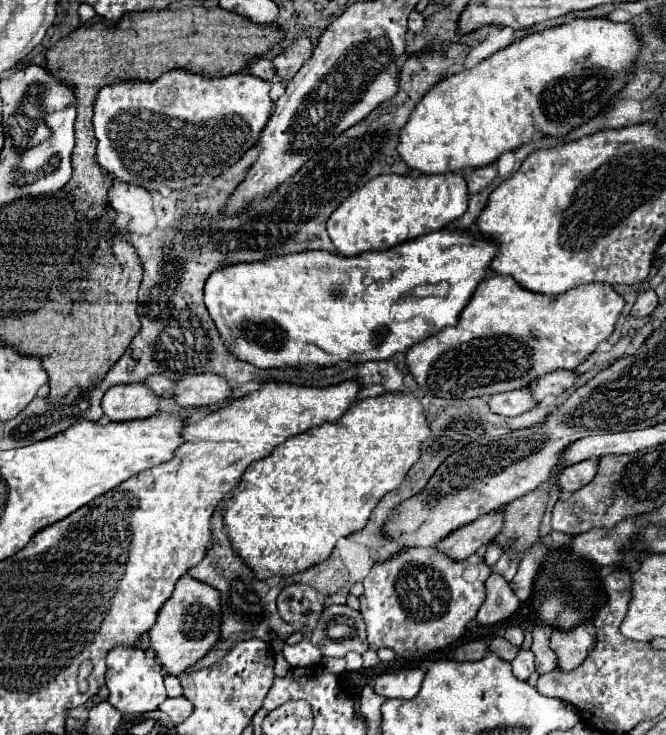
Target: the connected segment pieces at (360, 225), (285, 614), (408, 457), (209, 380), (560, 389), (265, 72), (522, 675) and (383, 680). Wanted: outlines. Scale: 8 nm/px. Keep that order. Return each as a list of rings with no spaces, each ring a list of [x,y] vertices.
[[[461,172],[435,176],[383,174],[345,198],[327,220],[327,232],[341,256],[353,258],[371,250],[387,250],[417,236],[435,232],[467,210],[467,184]]]
[[[291,584],[283,588],[277,596],[277,608],[281,618],[305,636],[311,634],[319,612],[323,612],[323,604],[317,600],[317,590],[307,584]]]
[[[387,392],[383,396],[377,396],[377,398],[365,398],[365,400],[359,400],[351,406],[351,410],[347,410],[347,414],[335,422],[335,424],[323,424],[323,426],[315,426],[303,434],[297,434],[293,438],[287,438],[283,444],[279,444],[279,448],[273,450],[273,454],[269,454],[267,458],[259,460],[259,462],[253,462],[247,472],[243,474],[239,486],[235,488],[233,496],[227,500],[227,506],[225,506],[225,526],[227,526],[227,536],[231,538],[231,544],[235,546],[237,554],[241,558],[245,558],[245,562],[255,570],[255,576],[257,578],[271,578],[271,576],[289,576],[293,572],[299,572],[299,570],[305,570],[313,564],[319,564],[323,562],[335,542],[355,530],[361,530],[371,514],[371,510],[377,506],[377,502],[391,490],[399,488],[407,476],[407,472],[413,468],[415,462],[419,462],[421,458],[421,444],[431,438],[431,426],[427,424],[427,416],[423,412],[423,406],[419,404],[419,400],[413,396],[413,394],[405,394],[405,392]]]
[[[189,374],[175,382],[173,402],[183,408],[199,408],[207,404],[217,404],[231,396],[231,386],[213,374]]]
[[[555,370],[543,378],[539,378],[539,382],[533,388],[535,400],[543,400],[547,394],[551,396],[561,396],[565,392],[569,392],[573,388],[573,382],[579,378],[577,372],[573,370]]]
[[[265,58],[253,62],[253,64],[249,66],[249,72],[251,72],[253,76],[257,76],[257,78],[263,78],[263,80],[271,80],[271,78],[275,76],[275,68],[273,68],[271,60],[265,60]]]
[[[519,650],[519,654],[511,662],[511,666],[513,666],[513,674],[519,680],[527,680],[535,672],[535,656],[533,656],[533,652],[531,650]]]
[[[407,668],[381,674],[375,680],[375,692],[385,698],[413,698],[417,696],[425,672],[421,668]]]

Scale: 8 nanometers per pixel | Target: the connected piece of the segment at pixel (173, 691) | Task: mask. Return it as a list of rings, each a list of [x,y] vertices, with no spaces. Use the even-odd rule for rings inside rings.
[[[171,674],[165,676],[165,688],[167,688],[167,696],[181,696],[183,694],[183,688],[181,688],[179,678],[177,676],[171,676]]]

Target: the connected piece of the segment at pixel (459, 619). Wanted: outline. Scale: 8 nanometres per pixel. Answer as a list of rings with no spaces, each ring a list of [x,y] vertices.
[[[409,548],[397,558],[373,564],[371,572],[363,580],[365,590],[359,596],[361,602],[359,612],[367,626],[369,648],[379,650],[387,646],[397,656],[405,656],[417,650],[431,652],[455,644],[463,636],[467,624],[477,616],[477,610],[485,600],[483,582],[489,578],[489,574],[491,568],[485,564],[485,560],[479,554],[471,554],[467,560],[457,562],[435,548]]]

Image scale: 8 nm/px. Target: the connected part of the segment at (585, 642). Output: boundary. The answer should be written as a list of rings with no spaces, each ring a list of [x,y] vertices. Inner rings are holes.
[[[579,624],[571,630],[555,628],[551,632],[551,648],[559,658],[559,668],[565,672],[575,670],[587,658],[593,642],[595,638],[587,632],[585,624]]]

